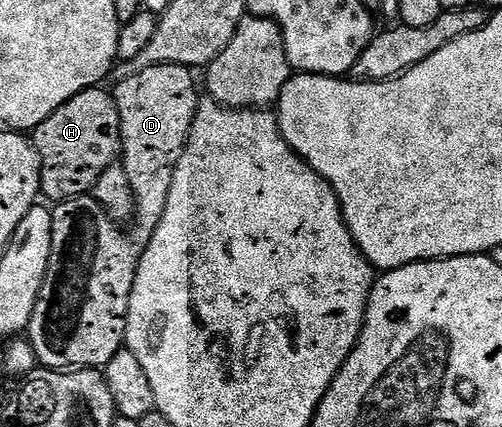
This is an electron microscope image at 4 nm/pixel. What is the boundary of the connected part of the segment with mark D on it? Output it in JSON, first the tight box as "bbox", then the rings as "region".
{"bbox":[25,65,201,371],"region":[[[154,65],[148,69],[141,69],[135,72],[131,77],[118,82],[113,89],[113,96],[116,105],[119,106],[119,118],[121,119],[122,131],[122,153],[121,164],[126,167],[126,173],[129,175],[130,186],[133,187],[135,201],[135,215],[132,217],[130,231],[122,233],[120,222],[111,218],[110,213],[106,209],[102,209],[95,202],[94,196],[74,197],[71,201],[60,201],[54,206],[51,218],[53,219],[53,251],[49,259],[49,271],[45,275],[45,283],[41,287],[41,295],[37,299],[37,307],[33,307],[33,315],[31,322],[27,328],[25,337],[31,343],[31,350],[35,352],[35,360],[44,369],[58,369],[60,371],[70,371],[73,369],[99,369],[105,367],[109,363],[109,359],[113,359],[113,355],[117,355],[119,350],[124,348],[127,340],[127,312],[129,311],[129,299],[133,291],[133,283],[135,282],[135,272],[139,266],[139,259],[142,257],[148,242],[155,234],[157,226],[160,225],[161,215],[165,213],[165,207],[168,205],[169,187],[172,186],[172,177],[175,174],[176,163],[183,154],[183,149],[187,143],[188,135],[191,133],[192,121],[195,118],[198,104],[201,100],[201,94],[195,90],[194,73],[185,65]]]}

